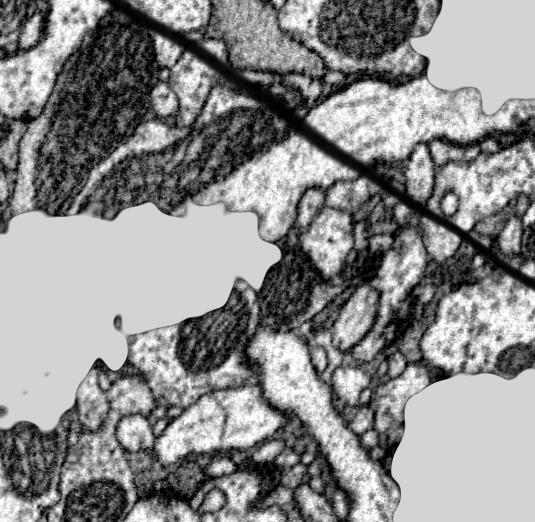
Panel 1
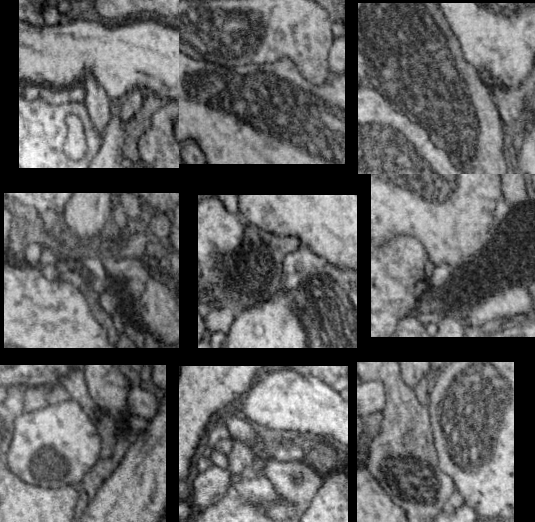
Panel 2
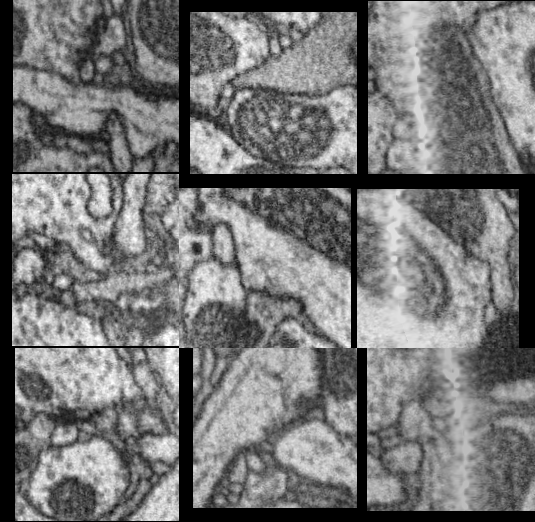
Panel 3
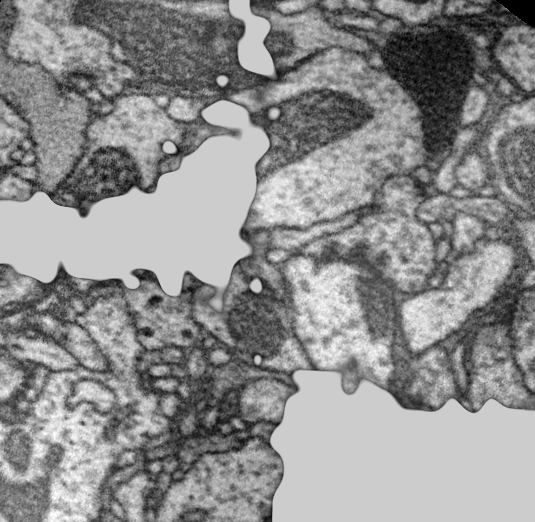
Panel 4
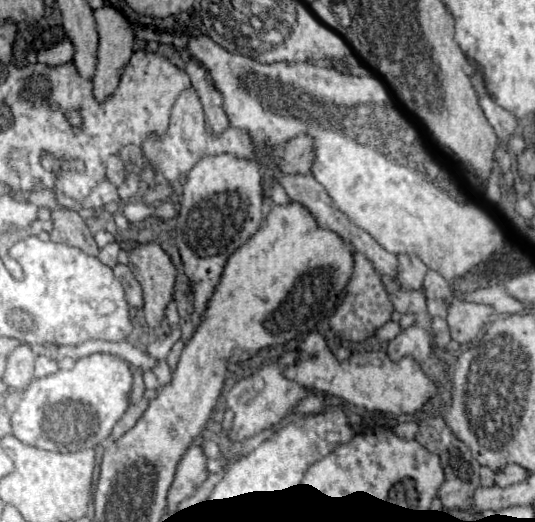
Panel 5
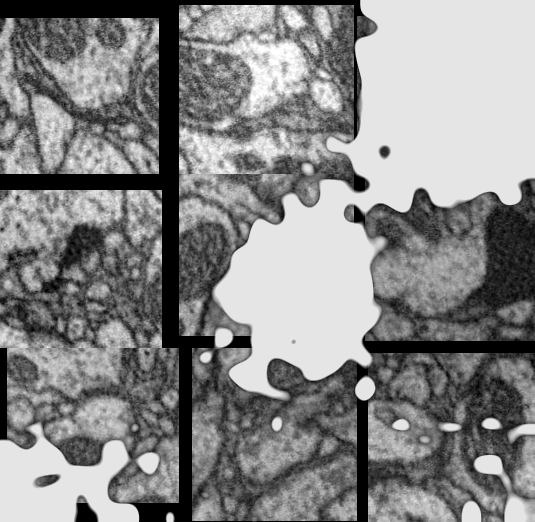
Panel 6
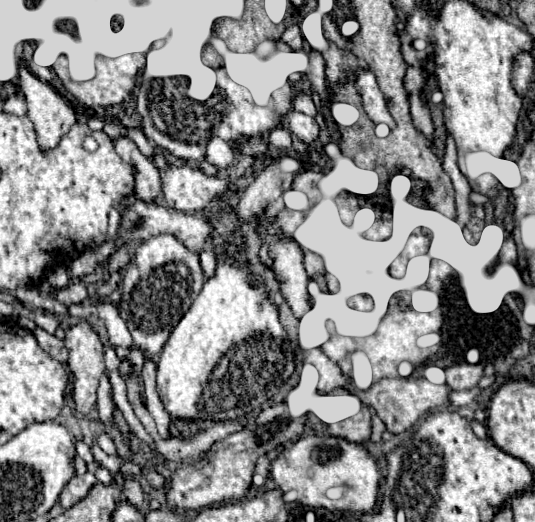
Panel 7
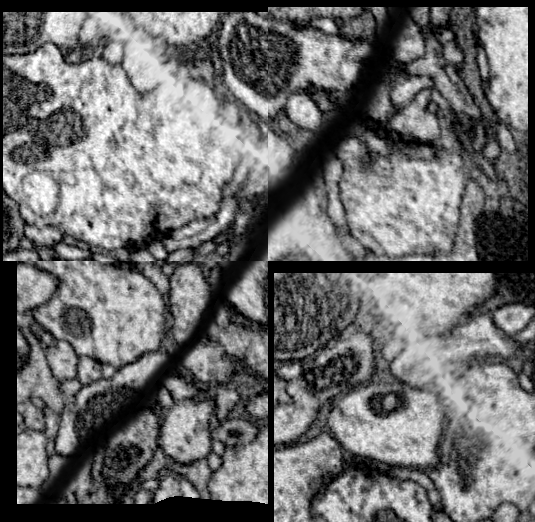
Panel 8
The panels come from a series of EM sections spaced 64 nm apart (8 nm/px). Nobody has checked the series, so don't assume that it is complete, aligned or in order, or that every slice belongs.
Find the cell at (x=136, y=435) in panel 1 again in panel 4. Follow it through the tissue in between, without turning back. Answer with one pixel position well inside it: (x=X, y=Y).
(x=468, y=228)

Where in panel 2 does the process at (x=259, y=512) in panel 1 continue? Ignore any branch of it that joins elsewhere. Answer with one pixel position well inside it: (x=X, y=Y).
(x=298, y=494)

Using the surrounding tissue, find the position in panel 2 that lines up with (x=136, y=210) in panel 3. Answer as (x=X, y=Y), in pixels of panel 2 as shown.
(x=116, y=146)

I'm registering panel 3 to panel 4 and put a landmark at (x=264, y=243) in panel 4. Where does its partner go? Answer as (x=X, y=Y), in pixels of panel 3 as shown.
(x=294, y=299)

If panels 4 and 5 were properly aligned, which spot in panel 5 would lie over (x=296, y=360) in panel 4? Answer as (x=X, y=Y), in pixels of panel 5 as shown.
(x=204, y=275)

